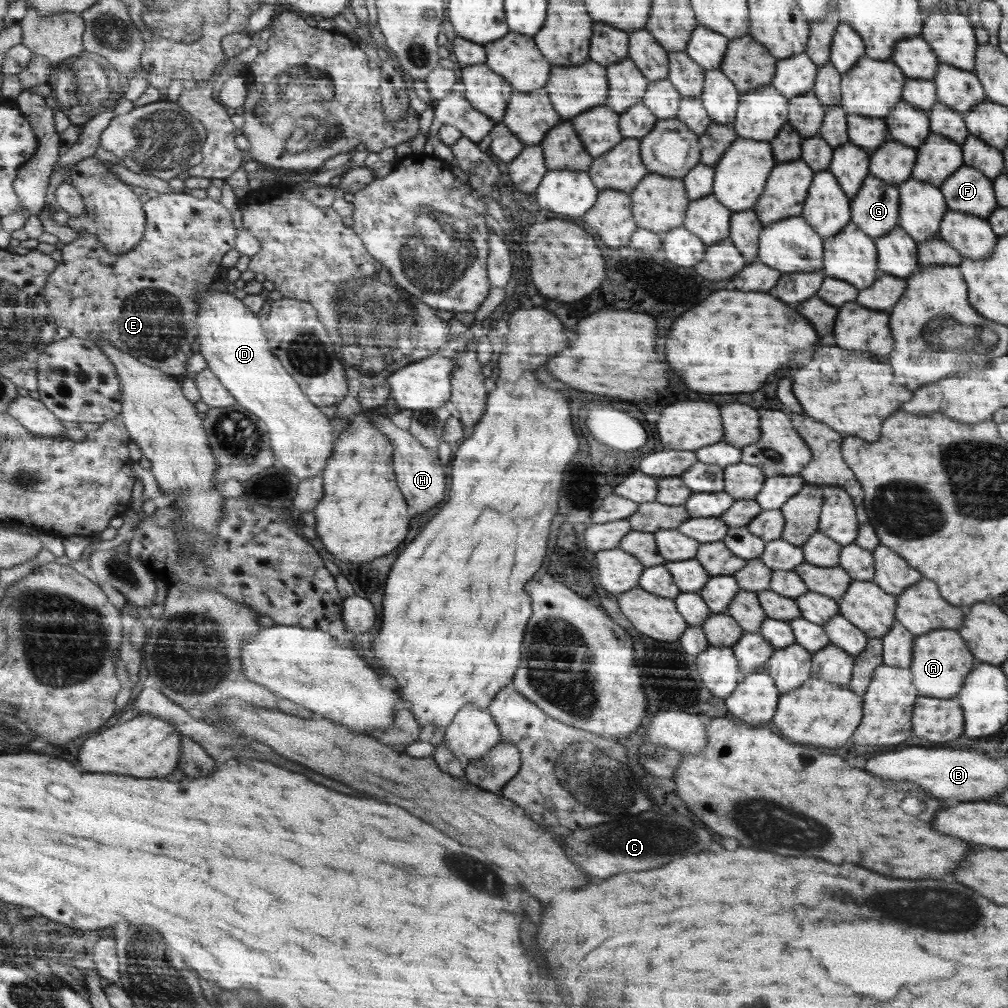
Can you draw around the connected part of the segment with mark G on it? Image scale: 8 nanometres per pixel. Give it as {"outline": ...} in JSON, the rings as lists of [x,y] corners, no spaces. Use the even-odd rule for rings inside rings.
{"outline":[[[870,174],[866,186],[862,186],[862,194],[853,199],[853,223],[876,240],[900,226],[900,205],[900,187]]]}

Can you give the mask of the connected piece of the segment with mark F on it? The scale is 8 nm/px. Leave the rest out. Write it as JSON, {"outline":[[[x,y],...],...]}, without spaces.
{"outline":[[[960,166],[940,187],[950,211],[987,219],[999,208],[988,176],[972,166]]]}

